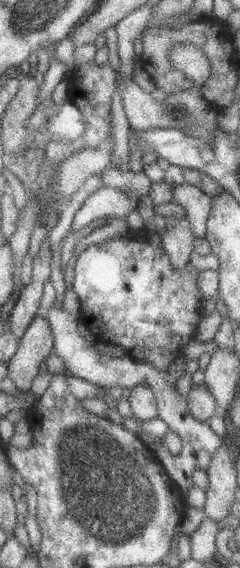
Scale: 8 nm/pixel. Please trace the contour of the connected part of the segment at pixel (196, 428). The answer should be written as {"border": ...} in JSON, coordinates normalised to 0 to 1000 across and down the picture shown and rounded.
{"border":[[[229,528],[217,540],[188,553],[225,595],[221,620],[246,627],[283,651],[288,662],[338,665],[363,673],[425,683],[554,685],[571,680],[604,680],[638,688],[650,704],[654,734],[688,741],[704,759],[733,761],[758,775],[754,796],[729,803],[738,827],[696,827],[717,847],[746,863],[771,870],[800,856],[800,831],[821,826],[858,827],[888,799],[908,794],[929,771],[908,768],[871,752],[871,743],[821,739],[796,727],[775,697],[738,692],[733,673],[696,662],[696,651],[663,651],[625,637],[554,632],[546,627],[463,629],[446,621],[413,620],[354,593],[329,586],[313,558],[271,551],[263,533]]]}

